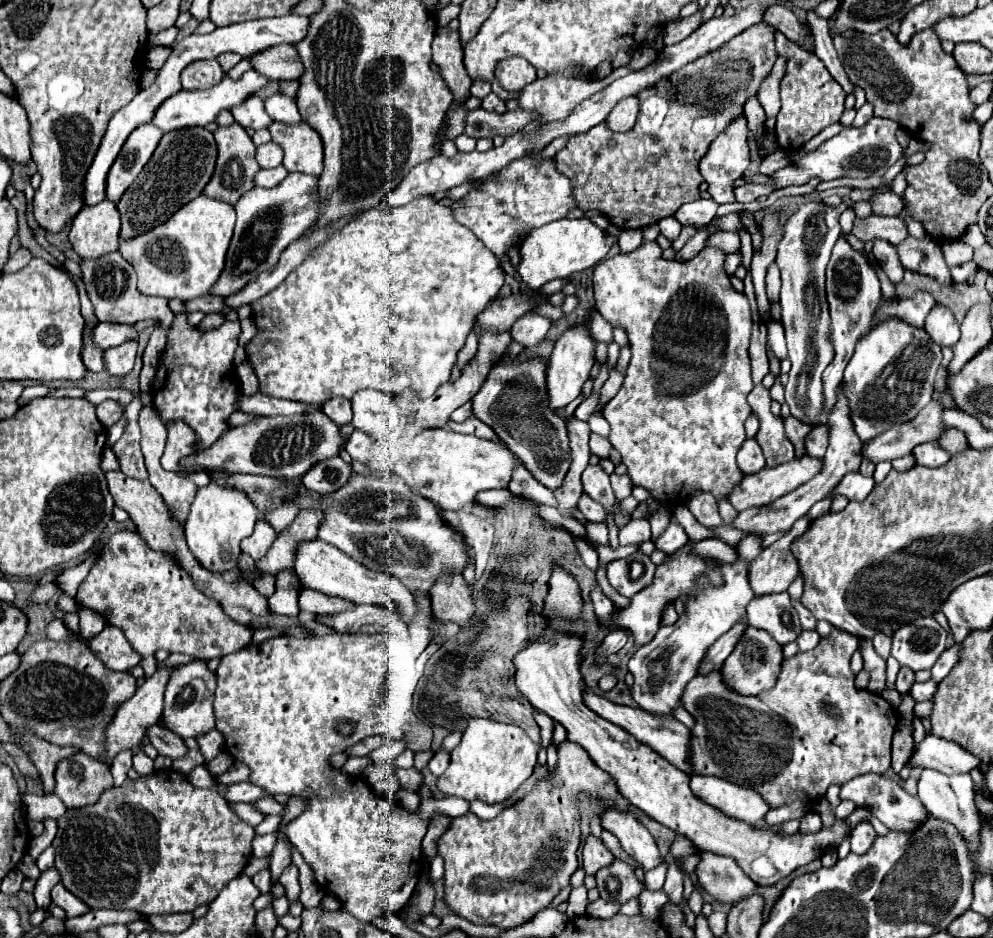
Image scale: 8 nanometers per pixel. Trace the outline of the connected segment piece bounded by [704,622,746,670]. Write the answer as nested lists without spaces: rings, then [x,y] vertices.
[[[734,624],[724,636],[720,636],[710,648],[708,648],[708,652],[706,652],[706,656],[704,656],[704,662],[712,662],[714,664],[714,668],[718,670],[720,666],[722,666],[722,662],[730,656],[730,652],[732,652],[732,648],[736,646],[736,642],[738,642],[738,638],[742,636],[742,632],[744,632],[744,628],[746,628],[746,624]]]

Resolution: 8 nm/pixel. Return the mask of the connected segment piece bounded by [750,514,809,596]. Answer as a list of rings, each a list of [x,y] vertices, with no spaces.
[[[808,514],[800,517],[793,525],[791,530],[780,538],[778,542],[774,542],[772,546],[768,546],[754,562],[750,568],[750,580],[752,580],[752,588],[756,592],[756,596],[762,594],[776,594],[776,592],[786,592],[790,588],[790,584],[802,576],[800,564],[796,560],[796,556],[790,550],[792,538],[795,538],[796,531],[793,527],[809,527]]]

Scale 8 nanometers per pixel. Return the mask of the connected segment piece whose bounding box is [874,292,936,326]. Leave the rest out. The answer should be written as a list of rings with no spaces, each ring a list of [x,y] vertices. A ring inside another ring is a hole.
[[[914,292],[912,296],[904,298],[896,306],[878,308],[874,326],[878,322],[884,322],[886,318],[892,318],[892,316],[902,316],[902,320],[912,324],[912,326],[924,326],[924,318],[926,318],[926,314],[930,312],[930,308],[934,304],[936,304],[936,300],[928,292]]]

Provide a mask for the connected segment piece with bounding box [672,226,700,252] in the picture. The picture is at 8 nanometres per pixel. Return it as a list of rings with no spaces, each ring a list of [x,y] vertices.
[[[684,226],[682,232],[680,232],[680,236],[672,242],[672,248],[678,252],[678,250],[680,250],[680,248],[682,248],[682,246],[684,246],[684,244],[686,244],[698,230],[700,230],[700,228],[696,228],[696,226]]]

